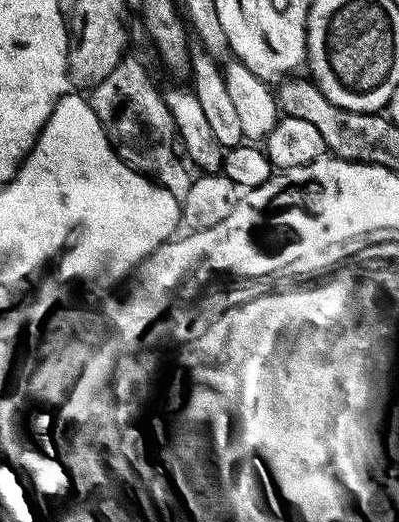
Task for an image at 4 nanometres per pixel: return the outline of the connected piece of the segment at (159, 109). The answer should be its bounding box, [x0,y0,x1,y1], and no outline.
[89,61,191,195]

